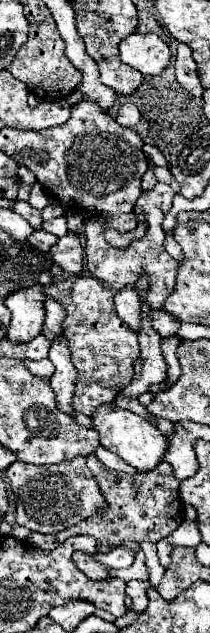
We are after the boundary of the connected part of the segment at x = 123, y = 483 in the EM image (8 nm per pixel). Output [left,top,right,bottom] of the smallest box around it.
[27,455,185,553]

